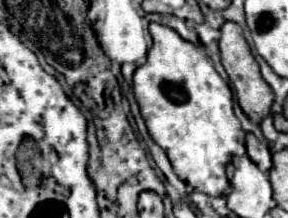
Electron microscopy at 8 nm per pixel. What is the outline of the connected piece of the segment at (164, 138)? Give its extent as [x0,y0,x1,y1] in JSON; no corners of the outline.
[133,23,246,195]

